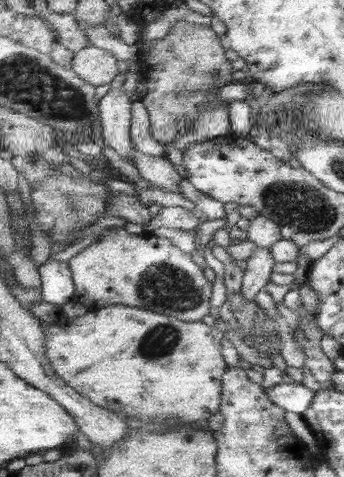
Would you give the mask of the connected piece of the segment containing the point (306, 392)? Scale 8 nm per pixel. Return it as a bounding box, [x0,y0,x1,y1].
[266,379,317,415]

